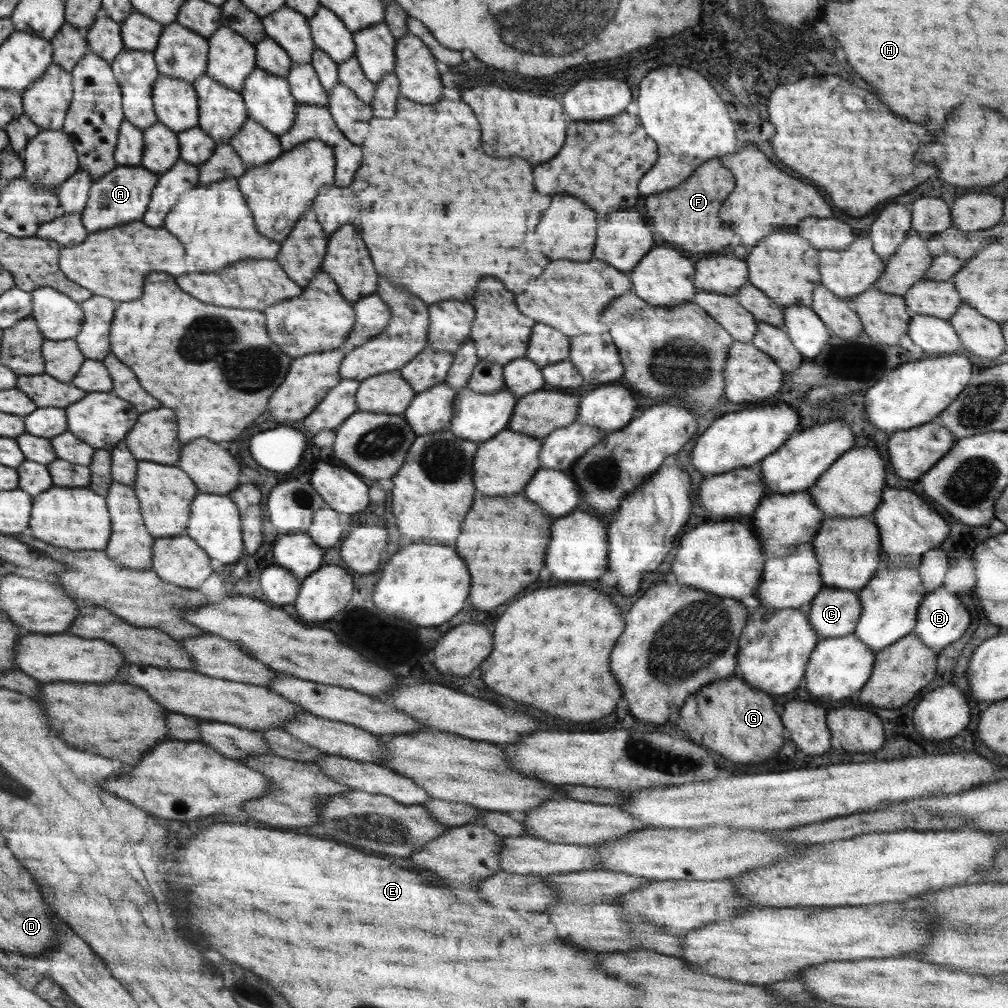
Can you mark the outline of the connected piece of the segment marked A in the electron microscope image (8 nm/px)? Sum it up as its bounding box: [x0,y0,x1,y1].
[81,165,159,232]

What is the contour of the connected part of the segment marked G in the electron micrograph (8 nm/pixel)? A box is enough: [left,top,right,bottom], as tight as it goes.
[678,676,787,764]

